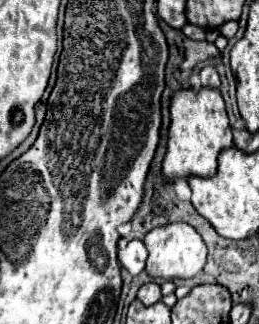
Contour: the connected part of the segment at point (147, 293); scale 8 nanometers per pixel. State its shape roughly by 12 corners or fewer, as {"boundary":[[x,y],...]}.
{"boundary":[[144,283],[138,299],[144,305],[154,305],[162,299],[160,285]]}

